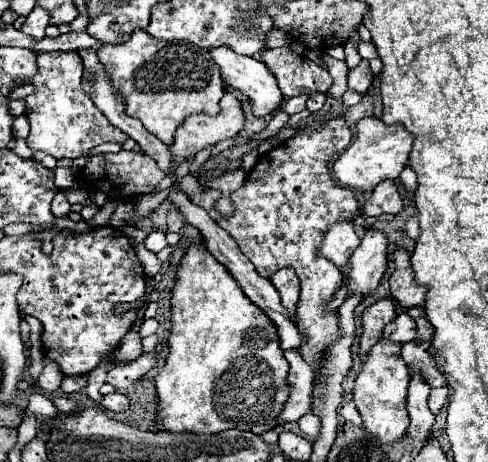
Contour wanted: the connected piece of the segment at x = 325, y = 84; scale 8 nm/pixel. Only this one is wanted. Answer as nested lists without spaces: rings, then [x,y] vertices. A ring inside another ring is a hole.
[[[290,47],[264,49],[260,59],[278,79],[278,85],[288,99],[306,91],[328,93],[332,85],[330,73],[326,69],[312,63],[308,57],[294,53]]]

